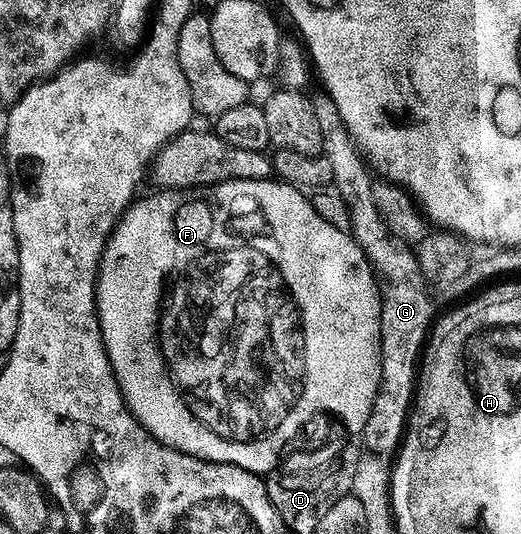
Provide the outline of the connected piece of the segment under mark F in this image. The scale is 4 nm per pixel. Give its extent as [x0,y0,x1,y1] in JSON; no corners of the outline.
[96,178,382,474]

